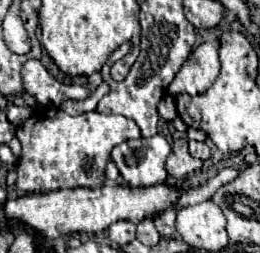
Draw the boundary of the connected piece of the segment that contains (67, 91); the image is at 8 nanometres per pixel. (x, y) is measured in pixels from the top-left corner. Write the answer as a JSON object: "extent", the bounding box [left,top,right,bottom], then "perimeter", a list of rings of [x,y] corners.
{"extent":[21,58,91,108],"perimeter":[[[31,58],[23,64],[21,76],[23,76],[25,92],[35,96],[41,106],[57,108],[57,106],[61,106],[63,100],[85,100],[91,94],[85,86],[73,86],[73,84],[67,86],[67,84],[57,82],[45,70],[45,66],[35,58]]]}

